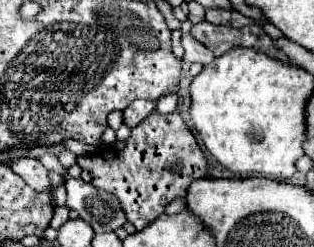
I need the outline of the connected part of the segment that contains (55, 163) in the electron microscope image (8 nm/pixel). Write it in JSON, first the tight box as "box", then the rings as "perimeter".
{"box":[40,155,66,181],"perimeter":[[[42,155],[40,161],[42,161],[42,165],[44,165],[48,171],[54,171],[54,173],[62,175],[62,181],[64,181],[64,177],[66,177],[66,169],[64,169],[62,163],[58,161],[58,157],[54,157],[54,155]]]}

